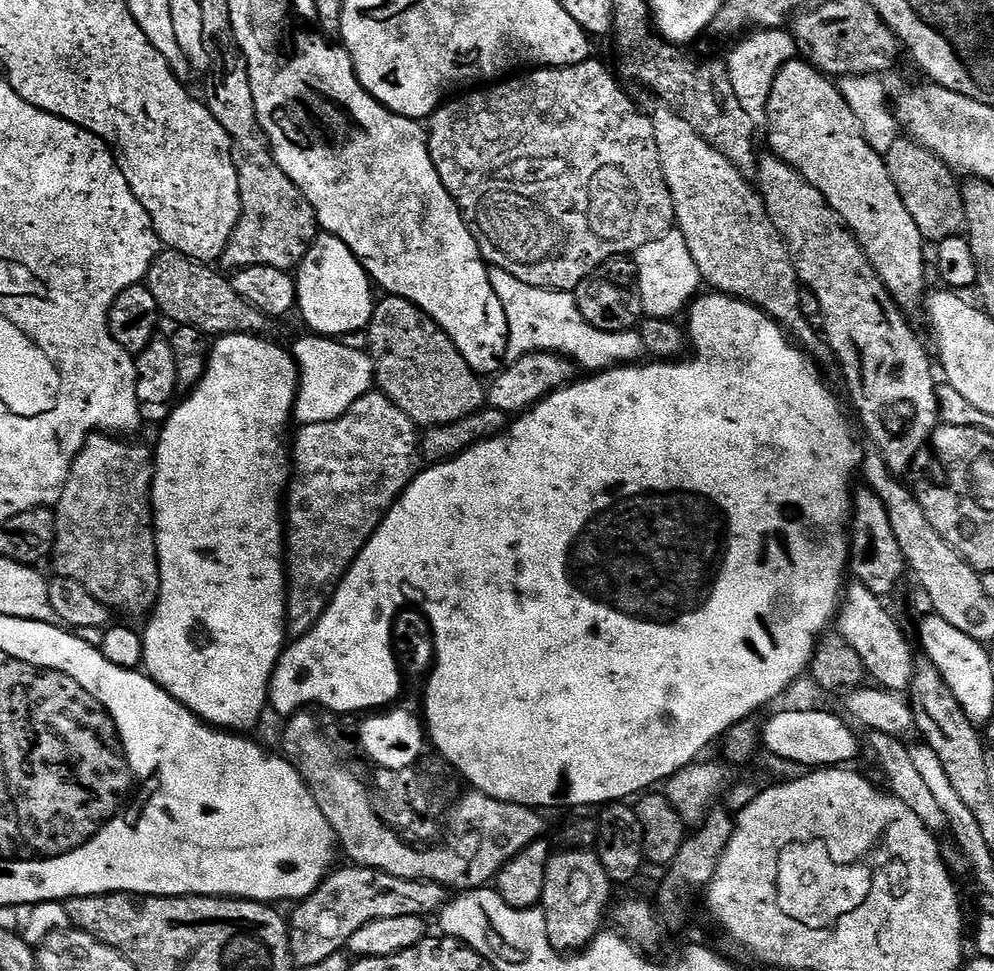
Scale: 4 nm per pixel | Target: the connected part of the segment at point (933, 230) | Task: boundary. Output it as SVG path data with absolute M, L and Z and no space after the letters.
M898 138L894 146L890 146L886 159L892 181L898 186L900 197L906 202L910 214L918 222L925 241L939 242L961 235L967 229L969 214L964 190L961 181L956 181L957 173L947 160L938 158L930 149L911 138Z

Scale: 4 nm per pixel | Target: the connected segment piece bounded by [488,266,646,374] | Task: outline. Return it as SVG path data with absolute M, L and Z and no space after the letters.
M489 267L490 282L502 302L508 319L508 364L518 362L535 352L554 352L566 356L581 369L595 374L606 368L635 364L645 355L639 331L611 332L600 330L582 314L579 302L572 292L559 292L556 288L539 288L517 278L515 271Z

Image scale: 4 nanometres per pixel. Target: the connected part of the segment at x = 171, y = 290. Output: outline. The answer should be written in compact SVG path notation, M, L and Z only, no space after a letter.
M161 251L150 266L146 283L158 302L161 313L177 325L194 325L207 334L251 332L264 334L269 330L269 317L236 293L231 279L223 271L215 272L211 263L195 260L181 252Z

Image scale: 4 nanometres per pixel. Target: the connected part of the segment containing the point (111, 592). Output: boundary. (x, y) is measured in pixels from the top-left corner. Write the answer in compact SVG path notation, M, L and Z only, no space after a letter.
M93 434L84 443L84 449L76 455L76 461L72 464L72 472L68 475L64 492L60 496L60 503L55 505L54 508L56 513L55 571L66 578L74 578L78 582L82 582L92 594L113 609L144 607L147 609L149 606L155 605L160 595L160 555L156 544L156 525L152 508L152 479L156 473L156 466L154 452L149 445L147 448L144 444L127 444L124 440L127 439L117 438L112 434Z

